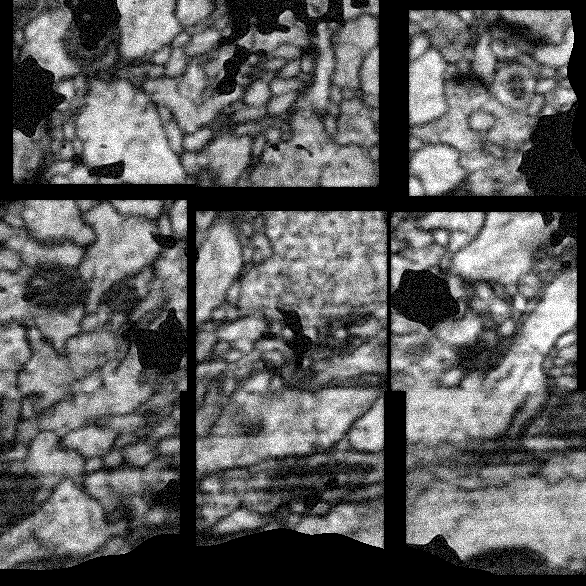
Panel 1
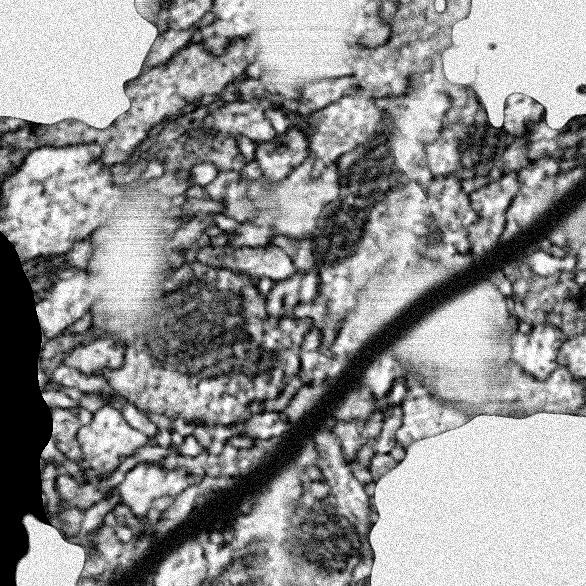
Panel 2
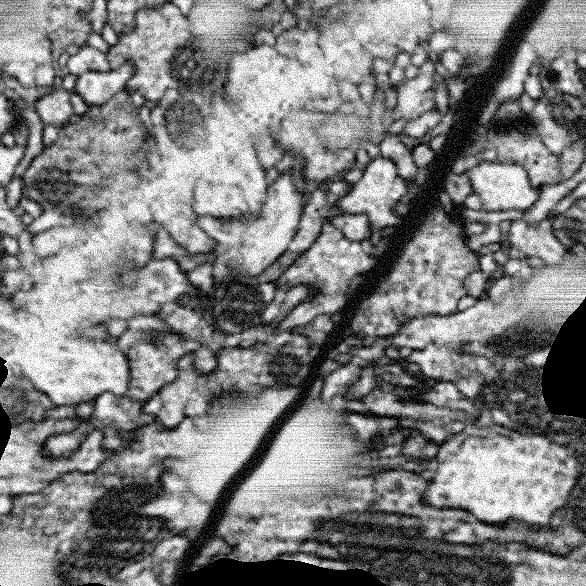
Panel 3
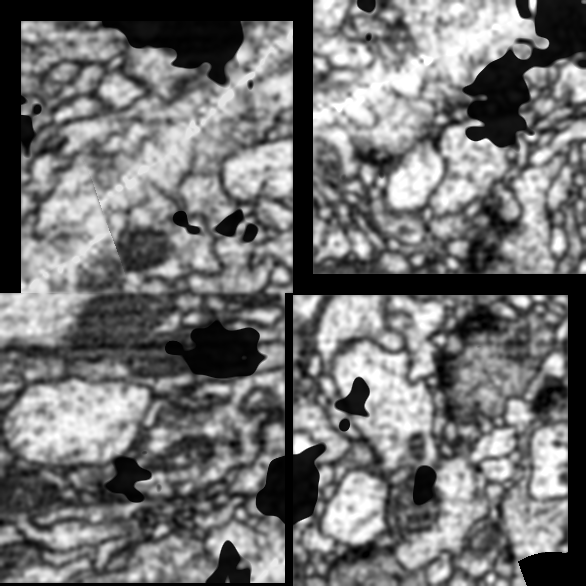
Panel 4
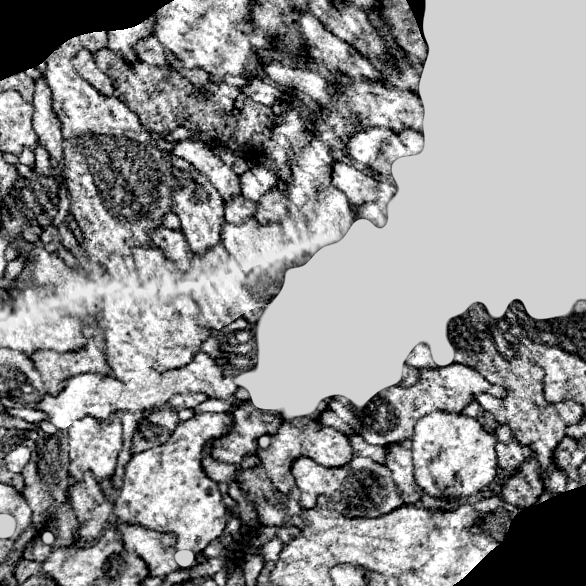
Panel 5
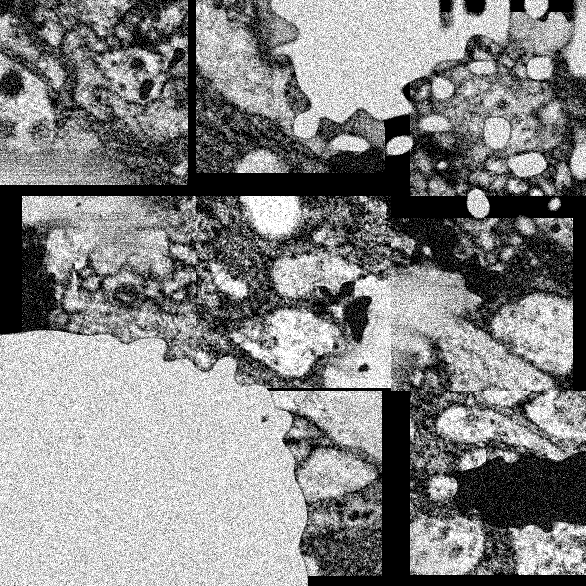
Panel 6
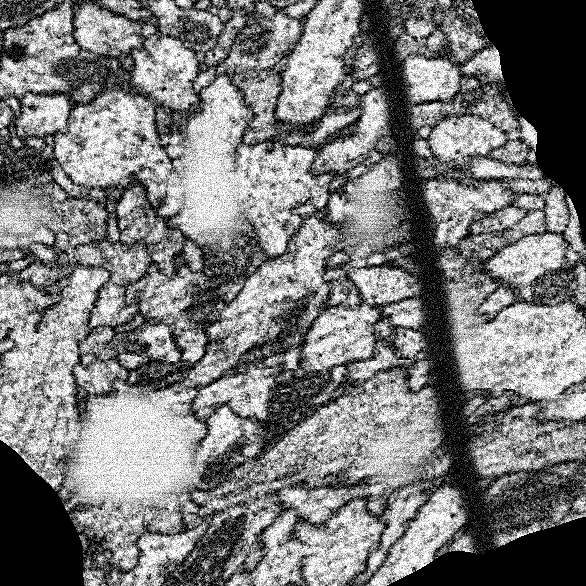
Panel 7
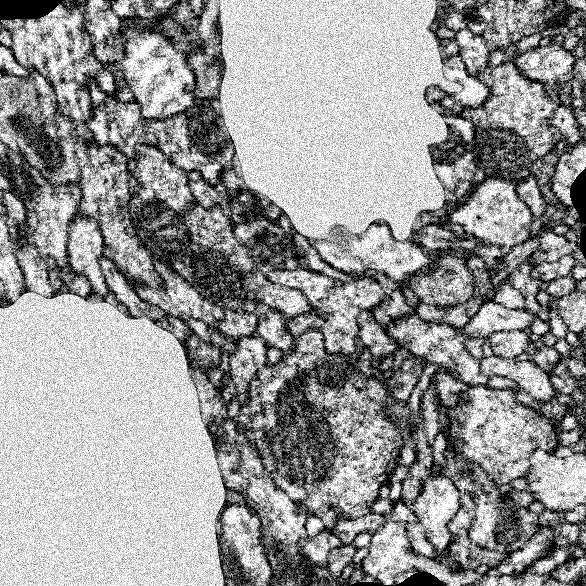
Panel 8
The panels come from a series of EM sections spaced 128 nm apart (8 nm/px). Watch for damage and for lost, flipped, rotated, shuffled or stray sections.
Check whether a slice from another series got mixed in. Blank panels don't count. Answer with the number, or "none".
6

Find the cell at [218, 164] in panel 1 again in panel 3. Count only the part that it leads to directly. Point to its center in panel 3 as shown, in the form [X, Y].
[375, 198]

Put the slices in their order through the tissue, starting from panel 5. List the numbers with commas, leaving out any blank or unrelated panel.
5, 7, 2, 8, 3, 4, 1

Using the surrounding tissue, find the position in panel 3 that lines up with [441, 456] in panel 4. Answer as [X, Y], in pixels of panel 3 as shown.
[155, 121]

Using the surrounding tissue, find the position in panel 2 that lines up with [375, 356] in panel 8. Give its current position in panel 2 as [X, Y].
[309, 393]

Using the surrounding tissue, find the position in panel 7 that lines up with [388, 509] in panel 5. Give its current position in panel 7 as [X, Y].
[77, 347]

